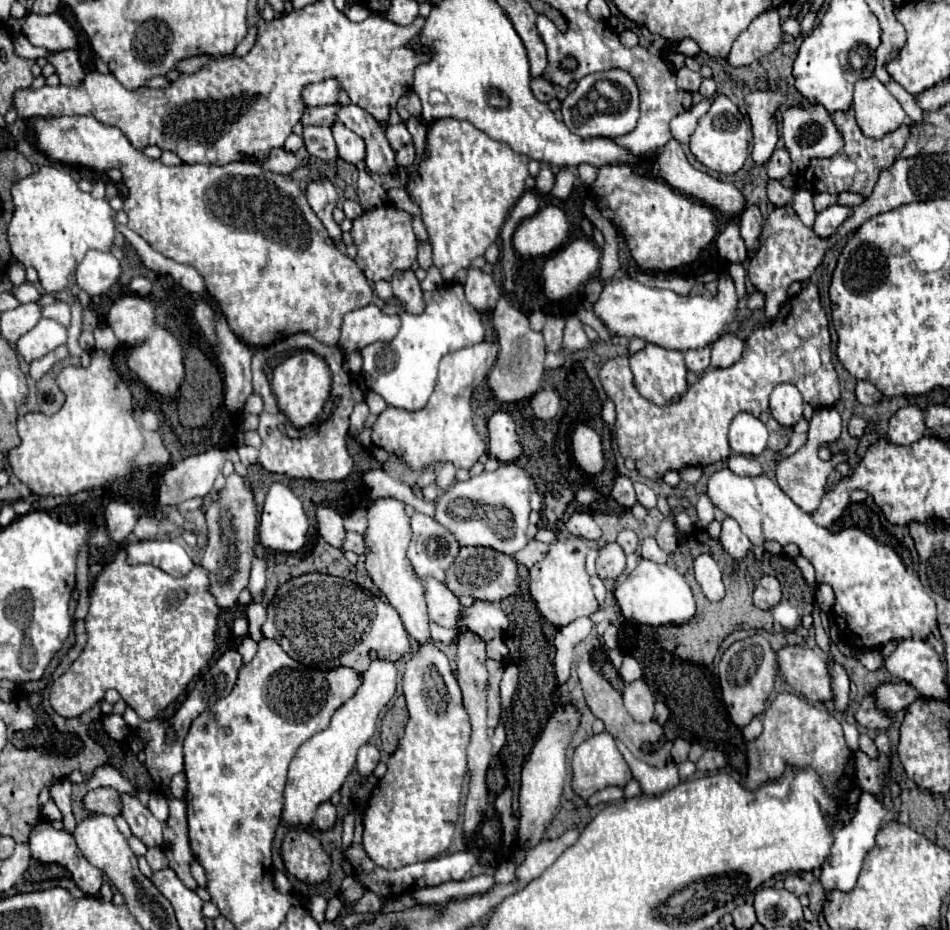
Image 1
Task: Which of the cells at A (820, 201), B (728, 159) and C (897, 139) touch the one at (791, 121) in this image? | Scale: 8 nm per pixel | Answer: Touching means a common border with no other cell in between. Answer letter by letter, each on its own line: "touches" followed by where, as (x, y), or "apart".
A: apart
B: apart
C: touches (832, 155)

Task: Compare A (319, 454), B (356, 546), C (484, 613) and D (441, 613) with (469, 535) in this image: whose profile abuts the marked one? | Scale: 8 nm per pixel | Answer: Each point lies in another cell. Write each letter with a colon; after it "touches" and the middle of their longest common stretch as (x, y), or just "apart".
A: apart
B: apart
C: apart
D: apart

